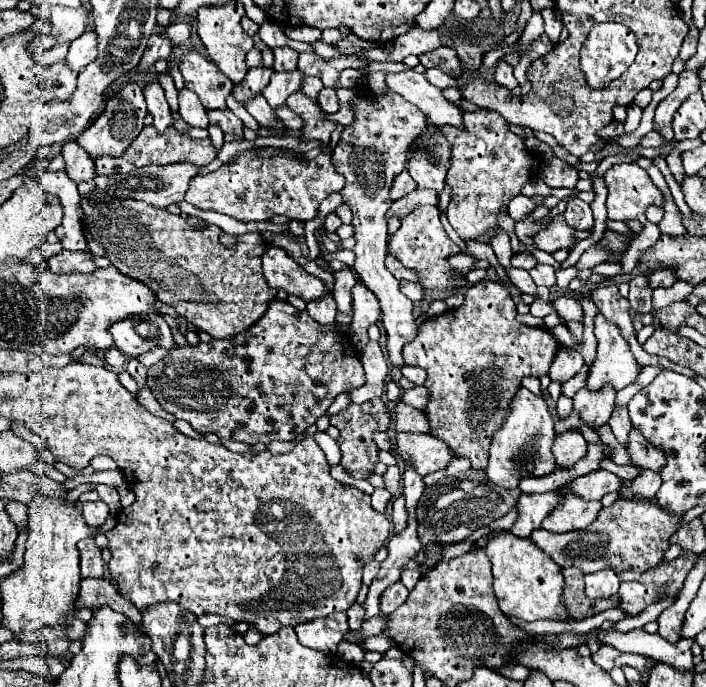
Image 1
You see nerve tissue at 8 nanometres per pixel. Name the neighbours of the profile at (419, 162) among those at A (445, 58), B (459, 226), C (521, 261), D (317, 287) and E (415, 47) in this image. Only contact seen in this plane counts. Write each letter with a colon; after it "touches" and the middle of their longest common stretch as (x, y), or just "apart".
A: apart
B: touches (450, 153)
C: apart
D: apart
E: apart

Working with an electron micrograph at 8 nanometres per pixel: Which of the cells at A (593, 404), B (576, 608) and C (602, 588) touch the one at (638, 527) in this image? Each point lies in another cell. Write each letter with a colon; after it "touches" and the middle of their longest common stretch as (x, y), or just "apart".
A: apart
B: touches (576, 567)
C: touches (606, 569)

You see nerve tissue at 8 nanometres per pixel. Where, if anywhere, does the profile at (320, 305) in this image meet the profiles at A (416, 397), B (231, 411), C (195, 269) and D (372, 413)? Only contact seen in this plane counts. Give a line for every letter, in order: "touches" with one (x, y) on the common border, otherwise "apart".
A: apart
B: touches (316, 320)
C: apart
D: apart

